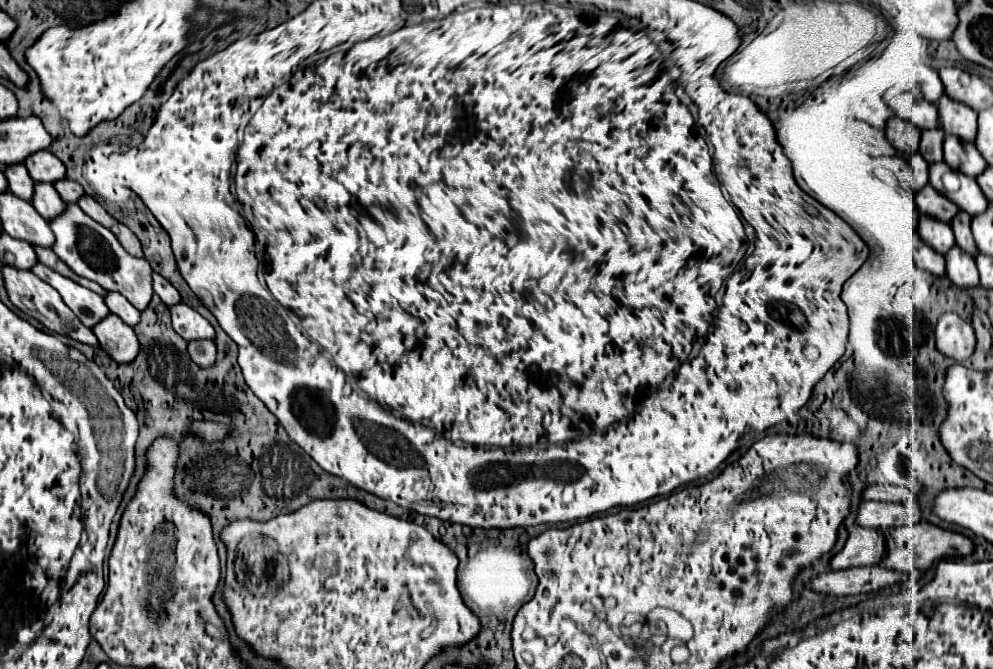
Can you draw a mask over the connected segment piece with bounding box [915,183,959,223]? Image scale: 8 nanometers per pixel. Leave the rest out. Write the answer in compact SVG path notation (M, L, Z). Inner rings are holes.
M927 183L921 191L917 191L915 199L917 199L917 209L919 209L919 213L931 215L931 217L941 219L941 221L947 221L947 223L949 223L951 217L959 211L959 209L955 207L955 203L949 201L947 197L943 197L937 189L933 189L931 183Z

